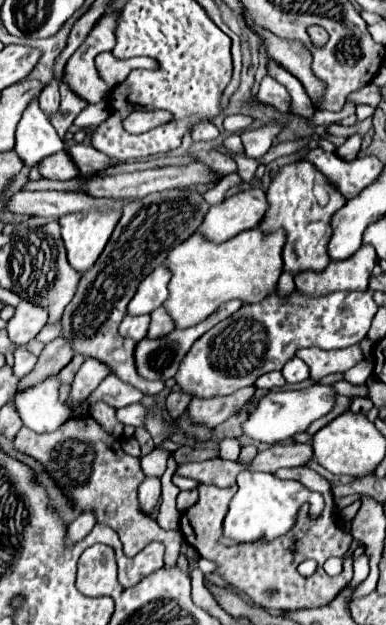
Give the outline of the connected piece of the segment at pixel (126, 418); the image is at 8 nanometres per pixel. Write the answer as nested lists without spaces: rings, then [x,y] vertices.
[[[131,404],[117,410],[117,420],[121,424],[139,428],[139,426],[145,426],[145,418],[147,418],[147,408],[143,404]]]

